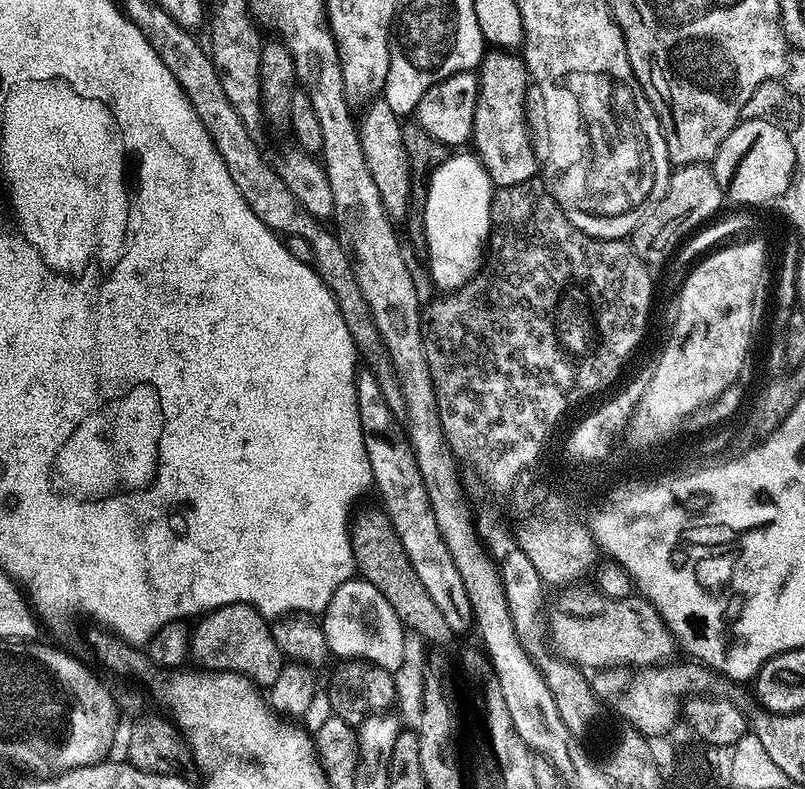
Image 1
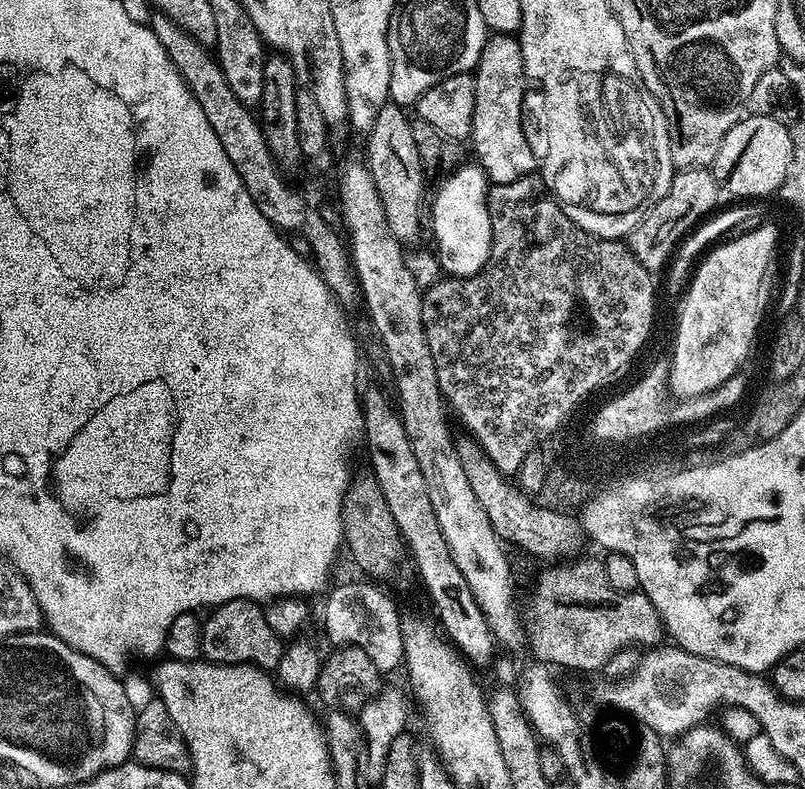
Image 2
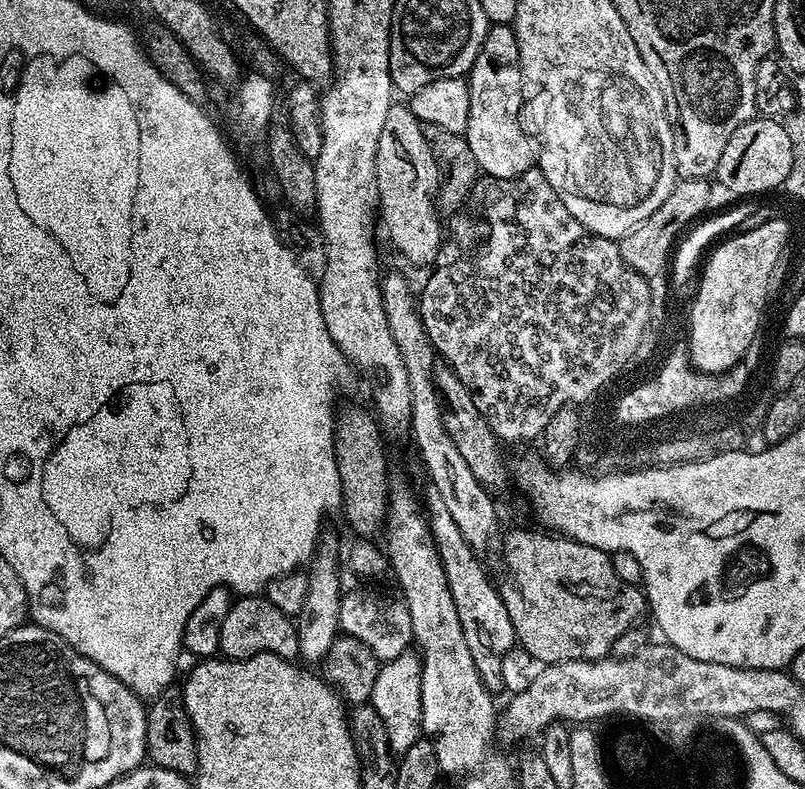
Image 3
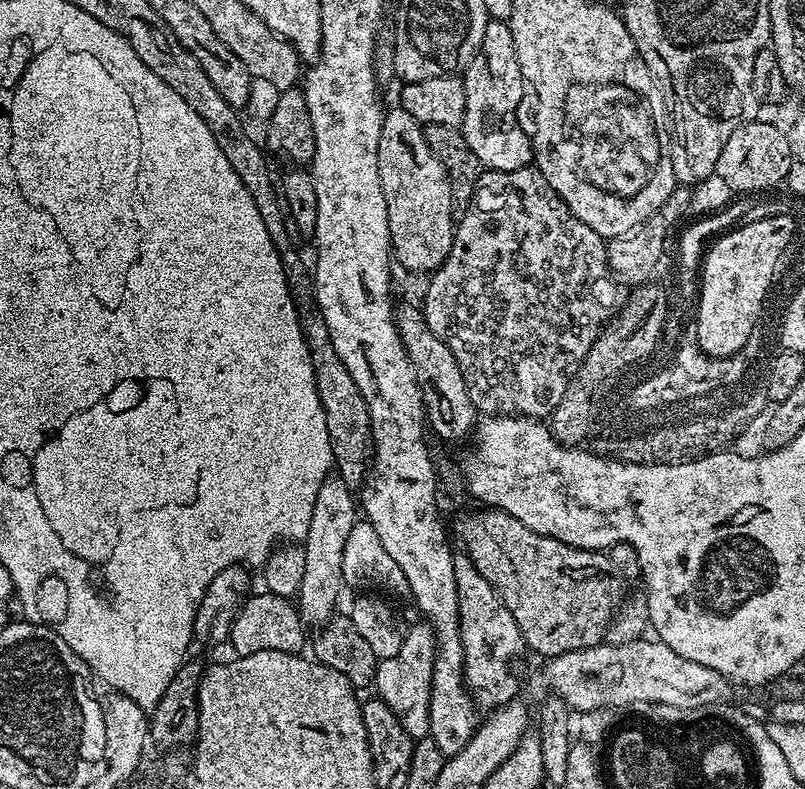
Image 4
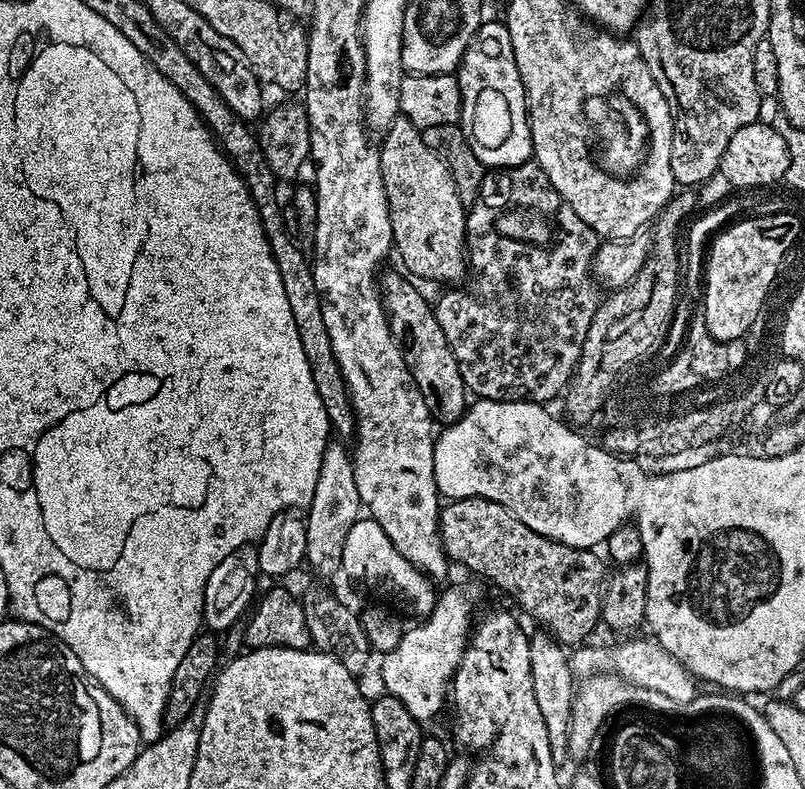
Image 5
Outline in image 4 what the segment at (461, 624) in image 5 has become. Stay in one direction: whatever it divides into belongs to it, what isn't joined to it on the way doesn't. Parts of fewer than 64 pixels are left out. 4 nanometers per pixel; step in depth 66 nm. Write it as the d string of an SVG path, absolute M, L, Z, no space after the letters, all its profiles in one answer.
M419 622L405 631L401 649L393 658L381 660L376 666L376 675L373 680L377 695L390 710L394 711L403 729L414 740L420 739L429 732L429 702L432 697L433 660L436 657L435 632L431 625Z

